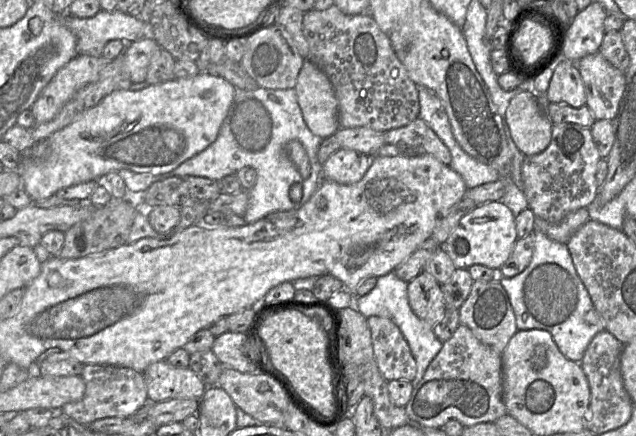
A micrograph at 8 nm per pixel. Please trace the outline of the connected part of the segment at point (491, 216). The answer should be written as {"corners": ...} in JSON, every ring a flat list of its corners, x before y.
{"corners":[[489,201,464,215,440,247,458,269,479,264,498,270,508,259,518,239,512,211,501,201]]}

